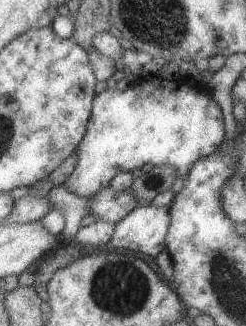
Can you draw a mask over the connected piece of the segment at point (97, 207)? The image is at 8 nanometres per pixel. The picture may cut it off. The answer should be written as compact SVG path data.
M109 184L85 199L89 203L89 215L95 215L97 220L105 223L117 223L138 207L131 189L117 192Z

